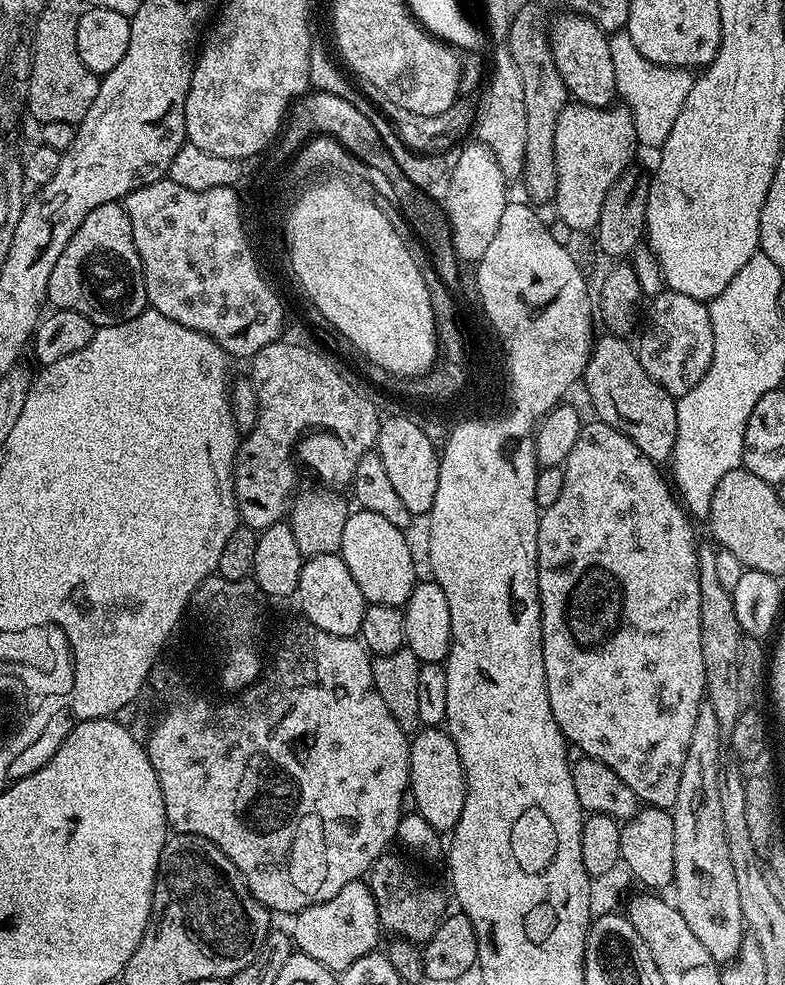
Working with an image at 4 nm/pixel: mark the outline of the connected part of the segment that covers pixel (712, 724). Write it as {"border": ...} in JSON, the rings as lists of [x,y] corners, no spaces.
{"border":[[[710,702],[701,704],[690,746],[686,746],[686,762],[682,762],[682,778],[678,778],[678,798],[674,798],[671,808],[674,822],[674,874],[671,887],[676,888],[674,903],[682,918],[690,926],[690,931],[698,937],[698,942],[710,950],[710,958],[723,966],[738,954],[746,938],[746,925],[742,914],[742,902],[738,902],[738,885],[734,879],[734,866],[730,863],[730,849],[726,846],[726,826],[722,826],[722,798],[720,797],[720,751],[726,748],[726,734],[718,726],[718,717]]]}

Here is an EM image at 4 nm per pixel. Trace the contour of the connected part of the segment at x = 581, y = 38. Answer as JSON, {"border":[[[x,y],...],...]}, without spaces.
{"border":[[[571,10],[565,11],[565,16],[560,16],[550,24],[550,31],[548,34],[548,41],[552,47],[554,54],[554,66],[558,66],[558,74],[562,74],[562,82],[568,87],[568,95],[575,103],[585,104],[586,106],[594,106],[595,108],[607,108],[617,99],[616,83],[614,82],[614,62],[610,59],[610,42],[608,41],[609,33],[605,32],[603,28],[599,28],[588,16],[581,16]]]}

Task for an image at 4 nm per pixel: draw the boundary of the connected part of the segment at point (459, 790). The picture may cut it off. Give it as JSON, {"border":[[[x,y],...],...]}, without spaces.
{"border":[[[424,726],[411,737],[408,746],[408,783],[410,800],[416,803],[415,811],[426,820],[436,833],[448,834],[462,814],[466,802],[466,782],[462,770],[462,758],[458,758],[458,746],[454,746],[452,737],[440,726]]]}

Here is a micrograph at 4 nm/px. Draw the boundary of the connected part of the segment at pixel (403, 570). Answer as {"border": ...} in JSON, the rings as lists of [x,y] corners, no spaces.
{"border":[[[356,510],[349,515],[346,530],[342,530],[342,546],[338,555],[346,562],[358,590],[362,590],[368,604],[385,604],[399,608],[407,604],[412,589],[418,583],[412,548],[405,529],[386,522],[379,514]]]}

